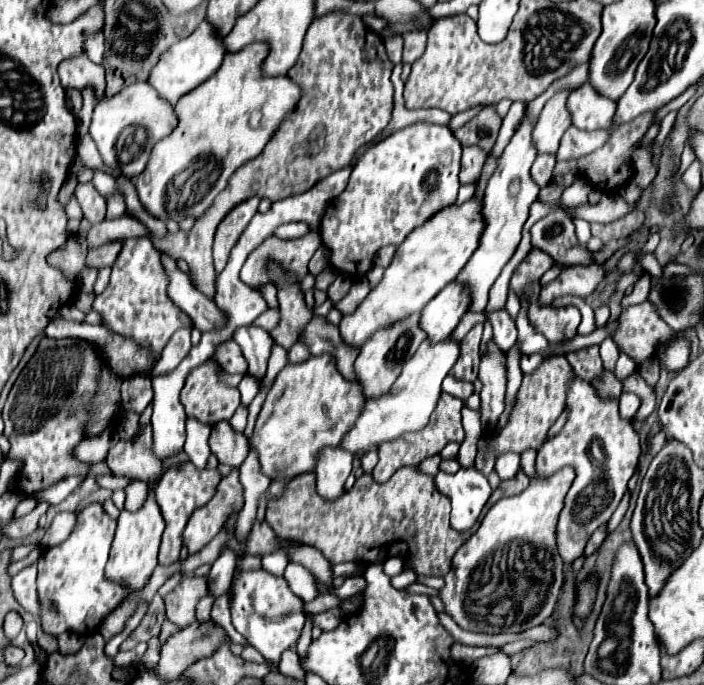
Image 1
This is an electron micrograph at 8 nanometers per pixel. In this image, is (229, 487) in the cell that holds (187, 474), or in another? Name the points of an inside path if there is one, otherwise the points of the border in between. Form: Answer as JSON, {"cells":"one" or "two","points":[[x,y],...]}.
{"cells":"two","points":[[183,545],[183,532],[192,513],[212,499],[223,476]]}

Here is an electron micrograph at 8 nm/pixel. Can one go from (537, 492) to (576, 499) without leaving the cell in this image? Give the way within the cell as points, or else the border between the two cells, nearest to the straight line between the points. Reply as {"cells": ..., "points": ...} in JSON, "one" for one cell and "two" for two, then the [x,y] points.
{"cells":"two","points":[[536,453],[535,476],[539,479],[548,478],[567,466],[573,467],[575,471],[573,485],[567,492],[564,506],[557,520],[555,536]]}

